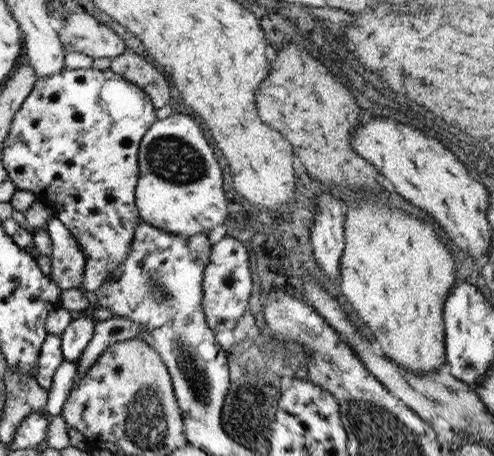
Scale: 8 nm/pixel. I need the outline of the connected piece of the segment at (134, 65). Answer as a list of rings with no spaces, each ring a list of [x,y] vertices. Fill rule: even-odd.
[[[125,50],[121,55],[110,60],[109,70],[121,76],[123,80],[136,84],[148,94],[155,110],[169,102],[169,84],[161,72],[158,72],[143,57]]]

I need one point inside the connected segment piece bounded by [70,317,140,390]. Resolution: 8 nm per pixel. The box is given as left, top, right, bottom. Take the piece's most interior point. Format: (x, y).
(105, 332)

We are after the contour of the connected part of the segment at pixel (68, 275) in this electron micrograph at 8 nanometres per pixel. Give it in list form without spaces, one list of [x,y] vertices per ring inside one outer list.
[[[56,216],[47,218],[46,232],[50,238],[50,279],[60,288],[78,288],[84,269],[84,256],[69,231]]]

